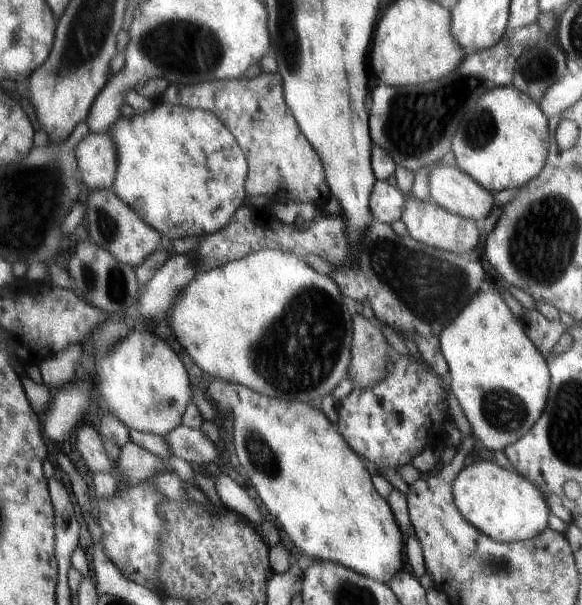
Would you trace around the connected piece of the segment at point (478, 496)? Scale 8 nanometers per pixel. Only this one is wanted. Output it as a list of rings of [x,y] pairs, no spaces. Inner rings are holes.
[[[487,460],[464,466],[451,487],[455,506],[468,523],[497,542],[517,542],[535,538],[548,527],[550,508],[546,496],[531,480]]]

